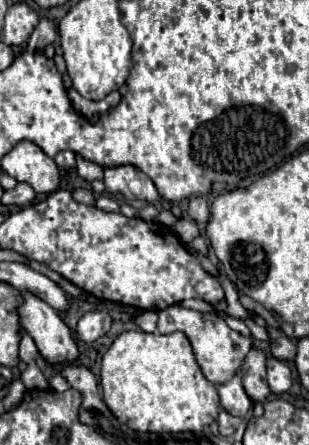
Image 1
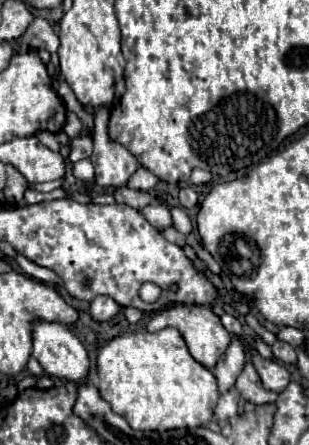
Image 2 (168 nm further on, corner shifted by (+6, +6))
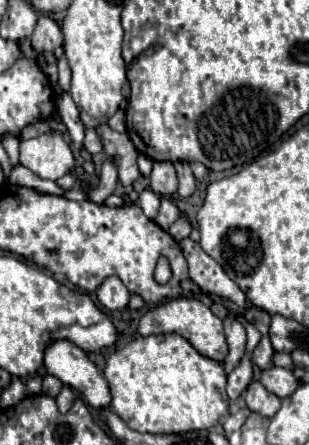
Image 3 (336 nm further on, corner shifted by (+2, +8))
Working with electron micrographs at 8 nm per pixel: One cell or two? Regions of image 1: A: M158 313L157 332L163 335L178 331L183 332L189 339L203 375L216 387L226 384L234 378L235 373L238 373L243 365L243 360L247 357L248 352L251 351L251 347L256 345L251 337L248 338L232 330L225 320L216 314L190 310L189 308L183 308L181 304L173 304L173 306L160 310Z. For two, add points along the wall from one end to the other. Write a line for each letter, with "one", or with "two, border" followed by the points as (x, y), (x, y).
A: one

